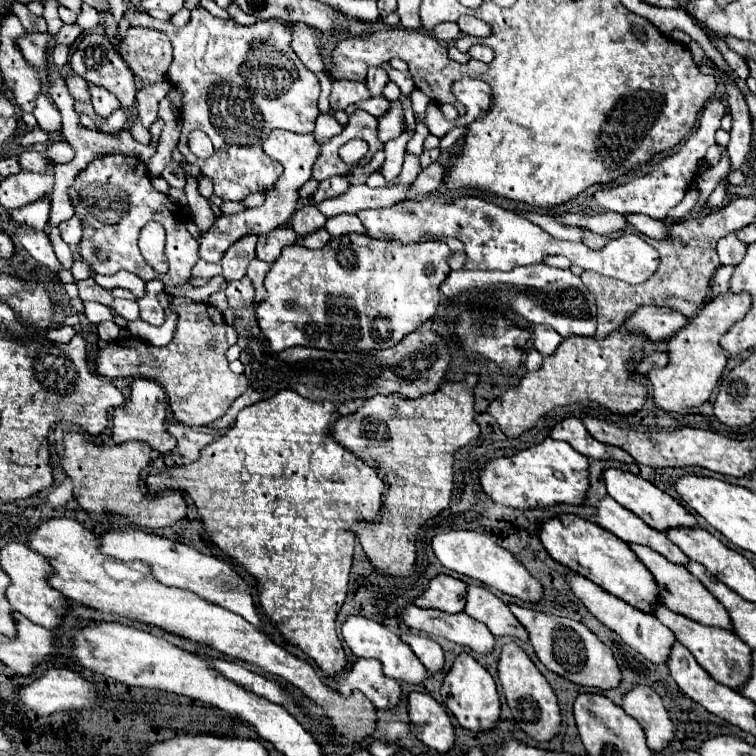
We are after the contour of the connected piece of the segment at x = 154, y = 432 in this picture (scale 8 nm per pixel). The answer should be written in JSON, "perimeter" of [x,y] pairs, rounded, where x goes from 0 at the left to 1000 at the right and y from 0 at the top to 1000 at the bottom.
{"perimeter":[[[177,500],[175,503],[175,524],[172,532],[152,541],[148,549],[148,582],[153,587],[169,582],[188,582],[196,585],[204,595],[222,601],[233,590],[233,579],[225,577],[220,569],[220,521],[217,513],[196,500]]]}

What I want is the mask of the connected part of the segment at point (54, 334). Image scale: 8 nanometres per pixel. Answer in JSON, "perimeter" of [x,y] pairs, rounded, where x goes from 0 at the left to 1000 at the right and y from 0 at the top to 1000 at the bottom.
{"perimeter":[[[82,431],[82,434],[69,434],[66,439],[63,439],[63,447],[69,450],[69,452],[79,452],[79,455],[87,455],[87,452],[93,452],[95,450],[95,444],[101,442],[101,437],[95,434],[95,431]]]}

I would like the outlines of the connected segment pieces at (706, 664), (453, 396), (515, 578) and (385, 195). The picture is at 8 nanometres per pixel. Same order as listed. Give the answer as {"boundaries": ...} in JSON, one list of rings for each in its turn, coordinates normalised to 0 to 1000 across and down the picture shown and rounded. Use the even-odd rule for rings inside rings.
{"boundaries":[[[[868,799],[865,802],[865,815],[878,825],[884,828],[894,847],[899,852],[905,852],[915,865],[918,870],[923,873],[923,878],[952,905],[958,907],[966,907],[971,913],[979,910],[979,905],[984,905],[984,899],[989,897],[989,889],[992,889],[992,857],[981,849],[981,847],[974,847],[974,841],[968,841],[966,833],[958,833],[958,831],[944,831],[944,828],[931,828],[915,817],[907,817],[902,812],[894,812],[889,807],[884,807],[878,799]]],[[[624,495],[603,505],[590,503],[579,516],[553,526],[532,526],[524,521],[495,524],[474,540],[471,548],[455,550],[444,558],[444,566],[439,566],[439,577],[471,598],[484,614],[500,619],[513,643],[503,672],[505,692],[471,693],[478,722],[500,757],[542,762],[550,741],[550,698],[593,672],[601,643],[601,598],[635,574],[635,563],[627,558],[630,508],[632,497]]],[[[590,701],[571,712],[571,728],[585,749],[593,754],[601,754],[606,759],[614,759],[619,765],[635,767],[661,783],[669,783],[675,788],[683,788],[688,794],[712,796],[717,791],[717,775],[714,770],[698,759],[698,754],[664,722],[653,720],[643,706],[627,704],[627,701]]],[[[476,243],[476,246],[463,246],[447,262],[421,267],[421,275],[423,280],[429,280],[431,288],[455,280],[471,283],[474,278],[484,278],[484,275],[516,275],[537,265],[540,251],[542,246],[532,246],[532,243],[511,243],[505,249],[487,249],[484,243]]]]}

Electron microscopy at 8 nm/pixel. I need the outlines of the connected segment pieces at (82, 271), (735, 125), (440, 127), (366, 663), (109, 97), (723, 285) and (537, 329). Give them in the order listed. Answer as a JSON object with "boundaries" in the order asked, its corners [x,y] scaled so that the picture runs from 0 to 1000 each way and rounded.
{"boundaries":[[[[98,344],[93,360],[95,360],[95,365],[98,365],[101,370],[111,370],[111,368],[119,365],[119,352],[116,352],[111,344]]],[[[955,98],[955,106],[963,119],[963,138],[968,148],[968,172],[966,172],[966,190],[960,193],[966,204],[966,225],[979,225],[987,214],[987,206],[993,198],[995,185],[995,157],[989,151],[989,140],[974,111]]],[[[569,135],[566,138],[566,146],[561,151],[561,161],[566,164],[569,175],[574,180],[579,180],[579,183],[590,180],[598,169],[608,167],[608,159],[587,159],[587,153],[585,153],[585,148],[582,148],[582,143],[579,143],[577,135]]],[[[474,870],[460,886],[458,897],[452,897],[450,918],[463,918],[466,913],[481,915],[481,921],[492,926],[497,937],[519,937],[526,931],[532,918],[526,899],[511,894],[503,873],[495,870]]],[[[116,111],[116,119],[122,127],[122,140],[132,156],[143,156],[151,146],[159,143],[159,135],[153,132],[153,127],[148,122],[143,122],[140,116],[127,114],[127,111]]],[[[960,352],[960,354],[950,354],[950,362],[944,362],[944,376],[942,376],[942,386],[939,392],[947,392],[952,386],[960,386],[966,378],[966,368],[971,362],[971,352]]],[[[704,431],[701,439],[706,442],[706,460],[717,468],[717,471],[725,471],[730,468],[738,455],[743,452],[743,444],[735,439],[735,437],[722,437],[717,431]]]]}

